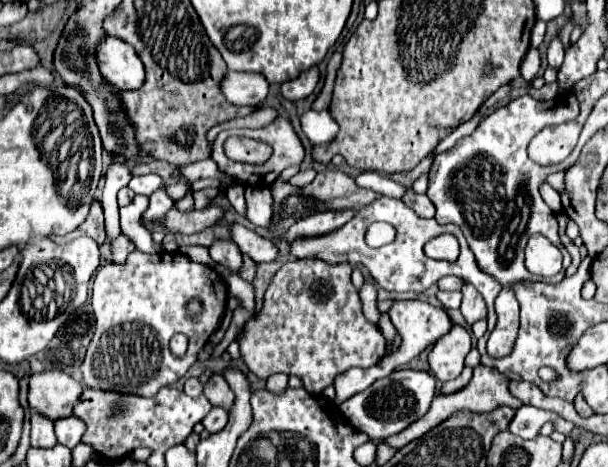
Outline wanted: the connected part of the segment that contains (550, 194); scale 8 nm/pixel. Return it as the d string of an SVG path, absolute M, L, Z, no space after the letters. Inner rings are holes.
M541 183L541 197L543 197L543 201L545 201L555 213L561 211L561 199L559 199L559 193L557 193L549 183Z

